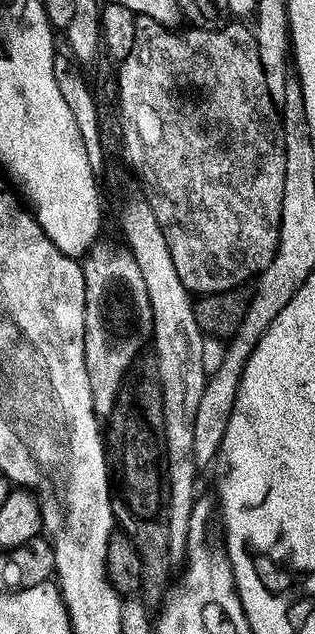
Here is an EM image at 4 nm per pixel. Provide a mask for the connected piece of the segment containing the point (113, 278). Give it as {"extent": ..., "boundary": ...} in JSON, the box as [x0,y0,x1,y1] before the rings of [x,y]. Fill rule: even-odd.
{"extent":[83,240,153,416],"boundary":[[[98,240],[93,243],[88,253],[83,258],[83,269],[85,272],[85,367],[87,368],[87,376],[91,384],[91,396],[93,397],[93,411],[98,416],[107,416],[113,411],[113,406],[117,403],[117,392],[122,382],[125,381],[127,375],[134,369],[133,361],[137,358],[137,353],[150,341],[153,332],[153,316],[152,306],[148,300],[147,286],[145,280],[139,270],[139,265],[135,262],[135,256],[125,244],[116,246],[113,242],[104,242]]]}

